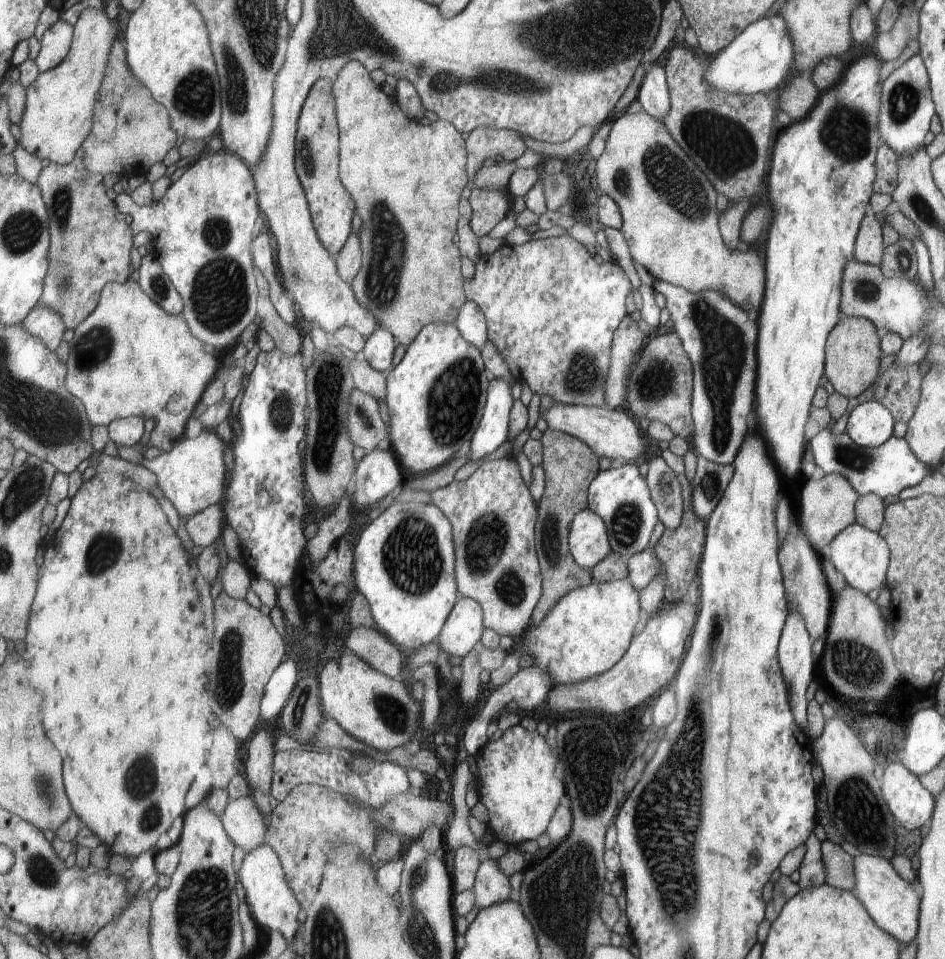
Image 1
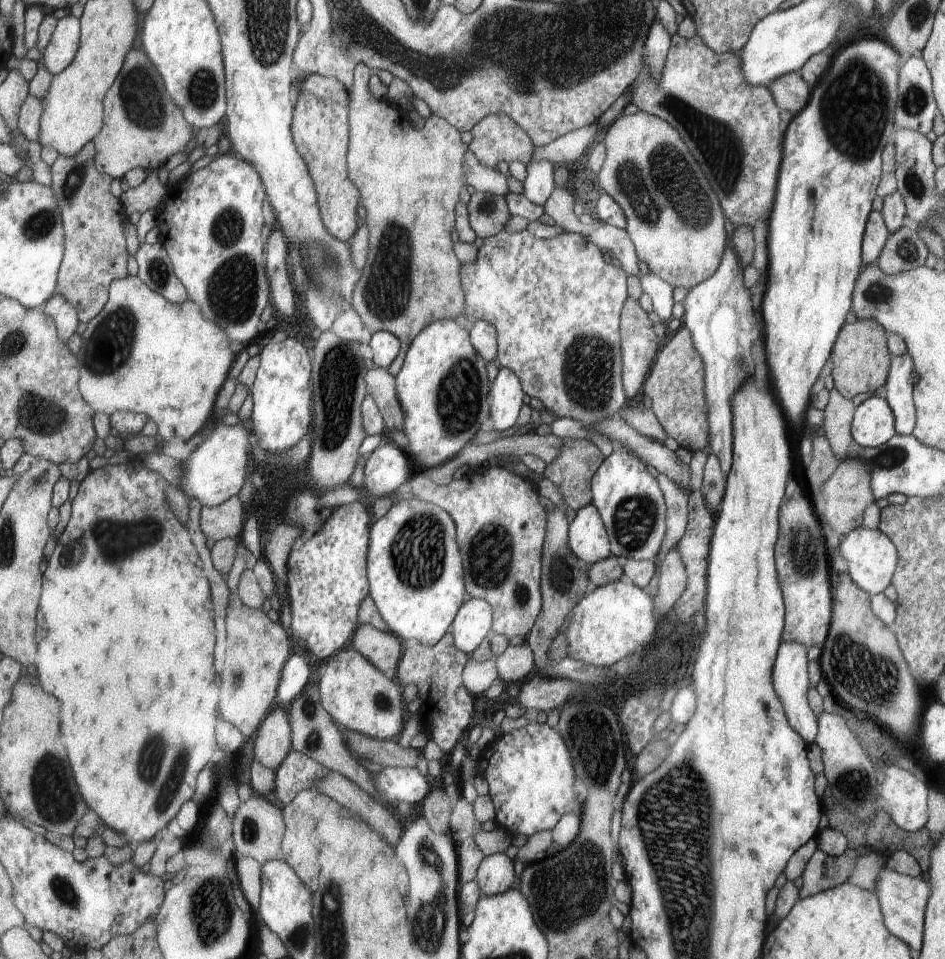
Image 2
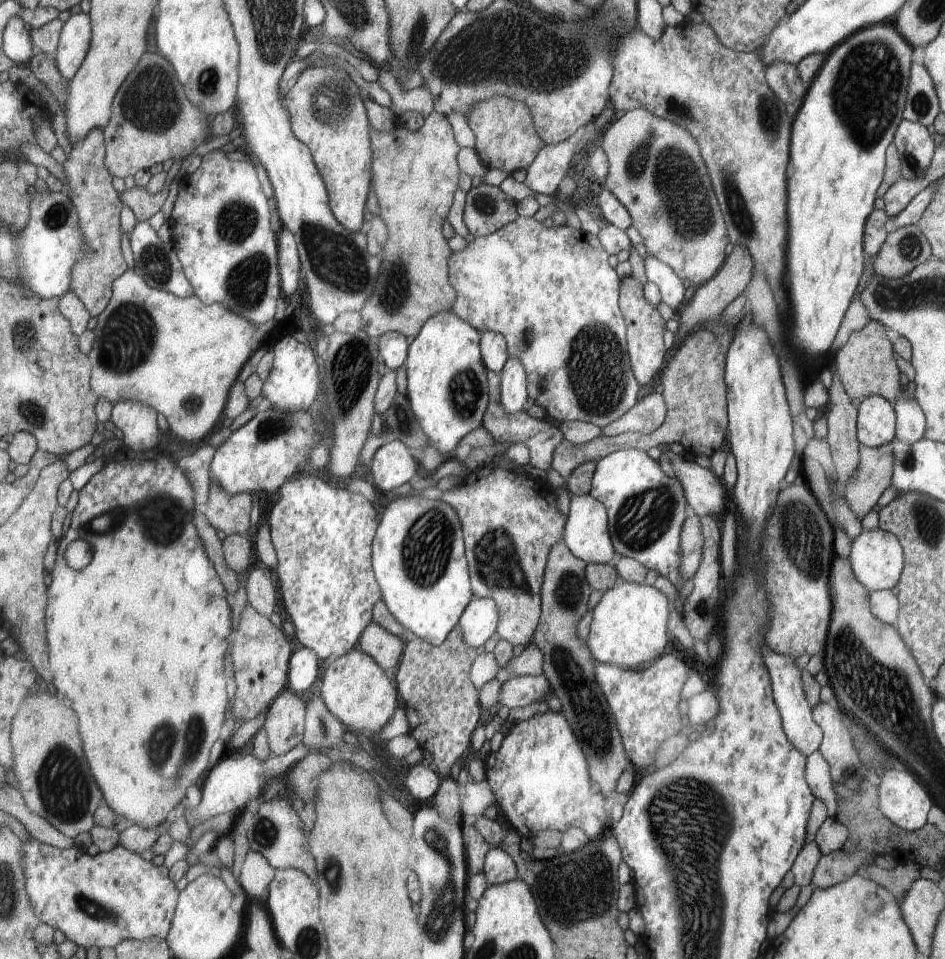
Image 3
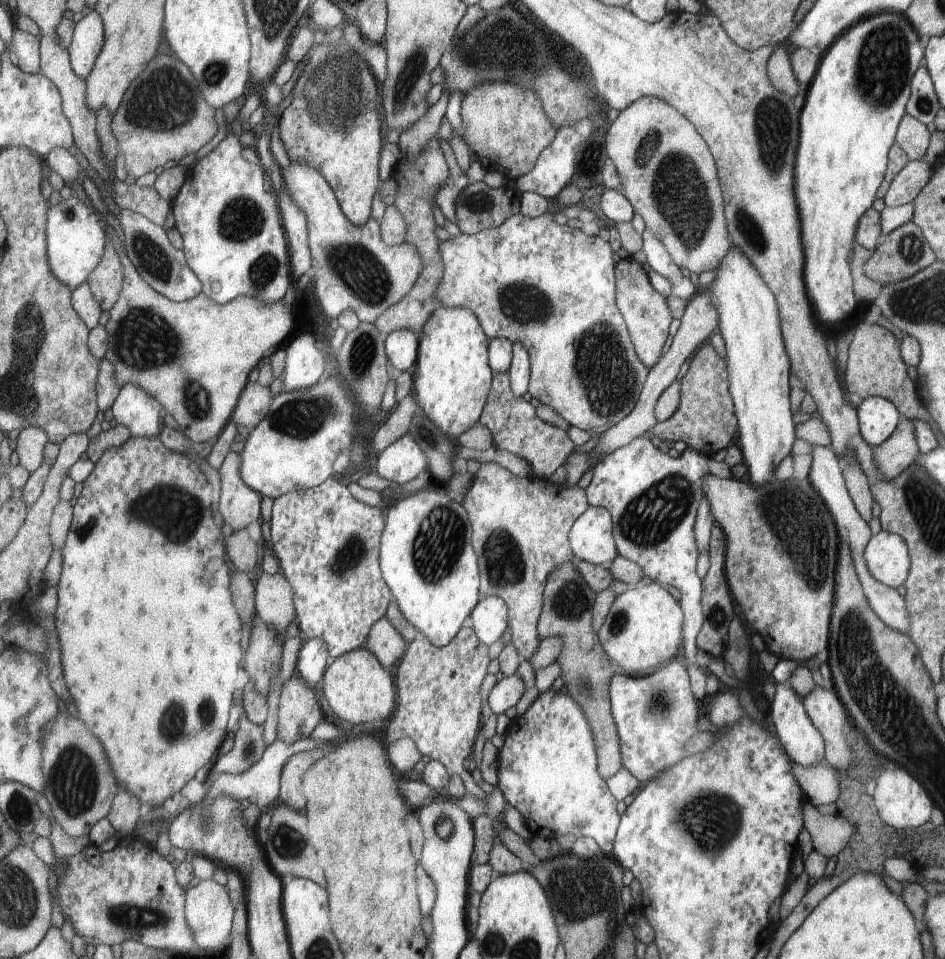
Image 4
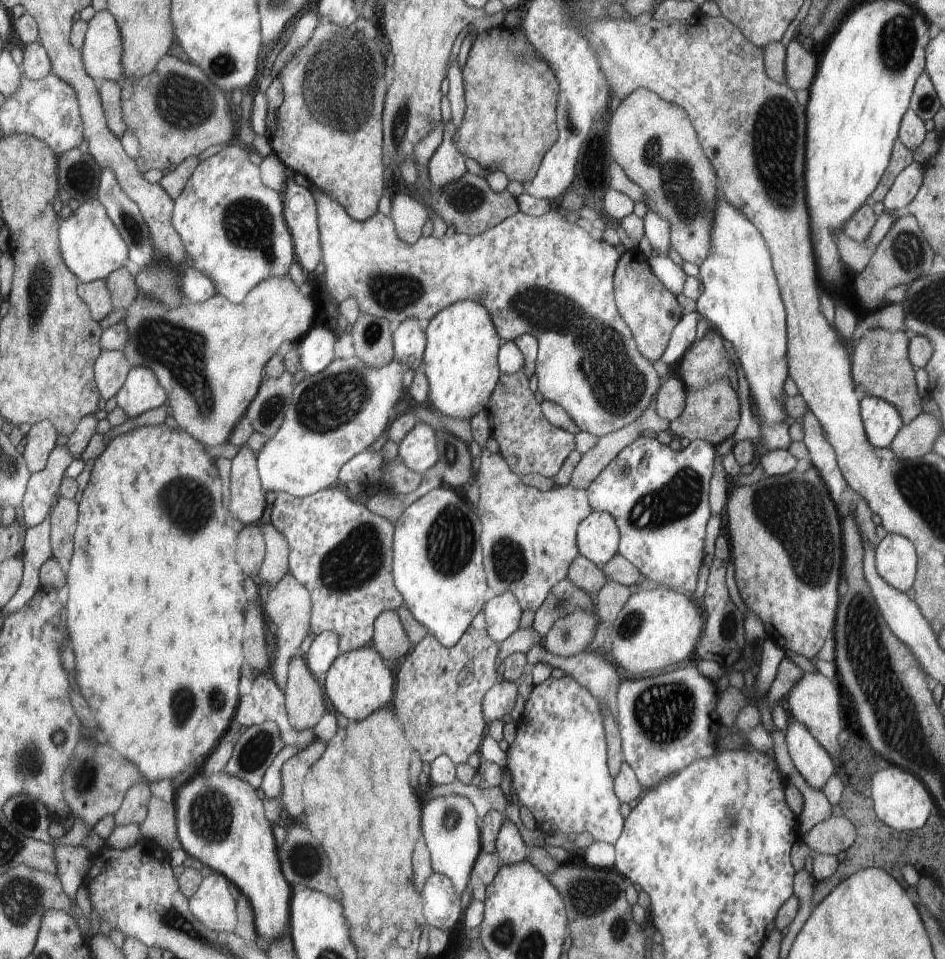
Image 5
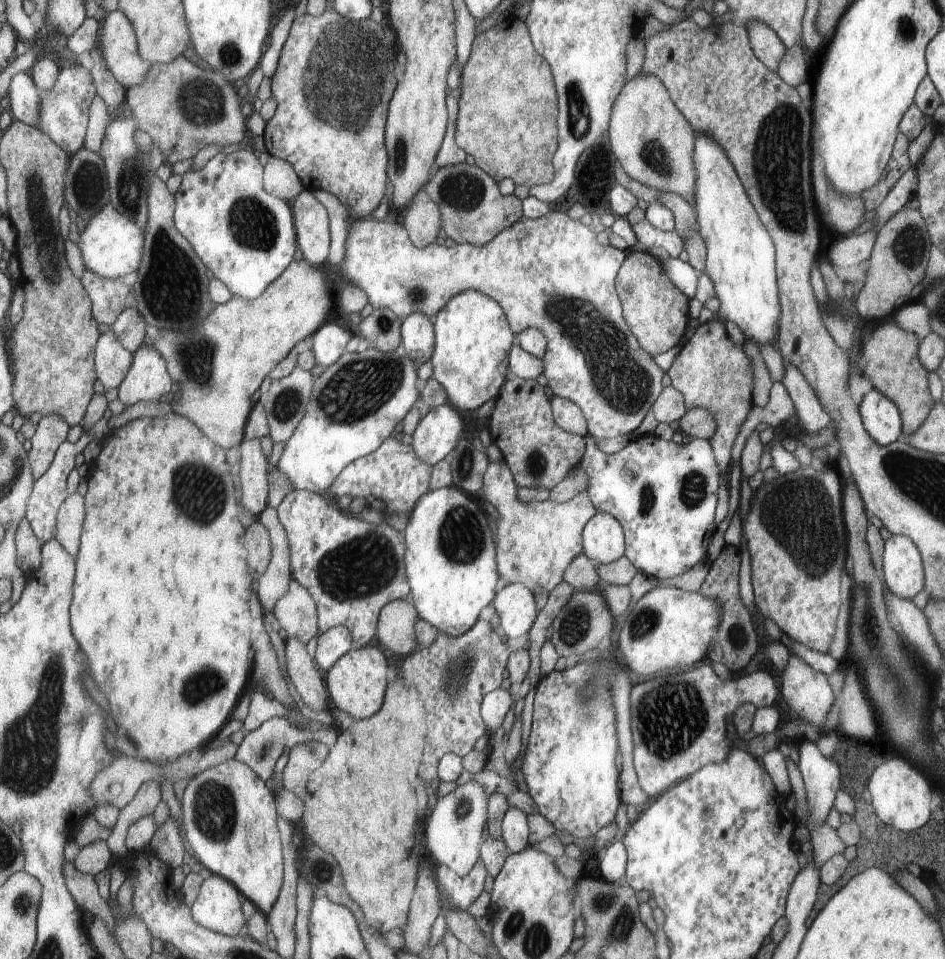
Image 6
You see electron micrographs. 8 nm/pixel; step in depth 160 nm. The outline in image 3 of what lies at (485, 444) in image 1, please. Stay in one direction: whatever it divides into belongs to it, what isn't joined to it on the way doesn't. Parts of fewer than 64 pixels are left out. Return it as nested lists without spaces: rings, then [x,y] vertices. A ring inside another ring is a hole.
[[[508,356],[500,370],[499,401],[509,413],[520,411],[527,400],[526,374],[521,361],[514,356]]]

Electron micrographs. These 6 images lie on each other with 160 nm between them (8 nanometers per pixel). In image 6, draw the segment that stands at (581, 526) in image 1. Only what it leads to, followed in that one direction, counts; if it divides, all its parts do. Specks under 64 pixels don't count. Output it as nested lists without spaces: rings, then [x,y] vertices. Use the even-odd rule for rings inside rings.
[[[596,511],[583,528],[583,551],[596,564],[616,561],[624,554],[624,531],[612,514]]]

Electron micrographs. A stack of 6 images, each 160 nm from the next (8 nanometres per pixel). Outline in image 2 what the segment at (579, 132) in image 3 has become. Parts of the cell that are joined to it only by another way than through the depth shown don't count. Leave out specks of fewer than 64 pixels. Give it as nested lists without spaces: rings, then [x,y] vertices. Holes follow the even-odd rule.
[[[532,160],[526,165],[527,176],[523,180],[522,195],[537,206],[544,206],[544,203],[552,195],[552,191],[556,189],[553,183],[554,165],[547,160]]]

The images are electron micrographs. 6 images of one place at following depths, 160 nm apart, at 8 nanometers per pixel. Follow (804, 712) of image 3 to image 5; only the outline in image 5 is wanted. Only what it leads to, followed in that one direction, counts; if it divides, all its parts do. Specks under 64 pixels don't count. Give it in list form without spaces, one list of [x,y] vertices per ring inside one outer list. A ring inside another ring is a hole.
[[[795,718],[789,721],[784,737],[789,758],[807,786],[821,790],[835,773],[835,761],[803,724]]]

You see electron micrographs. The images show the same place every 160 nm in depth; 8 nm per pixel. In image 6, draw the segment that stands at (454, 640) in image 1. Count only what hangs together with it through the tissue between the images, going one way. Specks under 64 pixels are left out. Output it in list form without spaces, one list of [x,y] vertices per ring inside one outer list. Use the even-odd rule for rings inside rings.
[[[521,582],[503,584],[493,597],[499,628],[506,638],[517,638],[532,628],[536,620],[533,593]]]

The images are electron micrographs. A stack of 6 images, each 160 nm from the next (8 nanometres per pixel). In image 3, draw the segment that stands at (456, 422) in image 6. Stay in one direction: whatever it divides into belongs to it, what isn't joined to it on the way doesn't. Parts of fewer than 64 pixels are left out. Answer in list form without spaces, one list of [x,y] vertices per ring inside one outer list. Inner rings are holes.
[[[392,438],[373,453],[370,467],[372,485],[377,493],[392,491],[408,482],[419,466],[411,450],[399,439]]]

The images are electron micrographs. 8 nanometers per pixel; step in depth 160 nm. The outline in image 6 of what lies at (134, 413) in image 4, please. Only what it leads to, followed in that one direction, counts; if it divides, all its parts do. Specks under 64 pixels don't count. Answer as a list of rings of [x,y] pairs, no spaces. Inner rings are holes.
[[[143,344],[135,352],[129,374],[118,386],[119,399],[126,406],[133,406],[141,400],[170,397],[173,381],[168,360],[155,347]]]

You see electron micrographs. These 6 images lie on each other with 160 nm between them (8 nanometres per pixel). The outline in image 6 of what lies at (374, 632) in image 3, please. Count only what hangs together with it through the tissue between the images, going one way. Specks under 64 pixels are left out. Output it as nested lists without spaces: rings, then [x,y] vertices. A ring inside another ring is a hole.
[[[408,599],[388,602],[380,610],[376,623],[379,643],[397,654],[409,654],[418,646],[414,633],[415,621],[419,619],[416,608]]]

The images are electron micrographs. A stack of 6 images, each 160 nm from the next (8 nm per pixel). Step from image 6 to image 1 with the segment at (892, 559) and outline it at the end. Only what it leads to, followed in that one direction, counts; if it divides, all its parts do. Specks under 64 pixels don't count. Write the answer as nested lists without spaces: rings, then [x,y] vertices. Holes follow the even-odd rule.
[[[857,523],[850,524],[833,537],[825,548],[825,556],[843,575],[846,584],[854,589],[866,594],[873,588],[885,585],[891,551],[888,549],[888,543],[877,531],[867,530]]]

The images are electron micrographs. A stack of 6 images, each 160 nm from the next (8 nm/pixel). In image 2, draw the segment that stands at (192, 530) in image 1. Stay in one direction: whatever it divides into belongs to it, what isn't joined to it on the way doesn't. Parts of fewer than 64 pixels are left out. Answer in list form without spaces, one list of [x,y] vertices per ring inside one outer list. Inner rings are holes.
[[[237,495],[221,505],[202,506],[199,514],[199,530],[209,543],[237,536],[243,526],[243,506]]]

